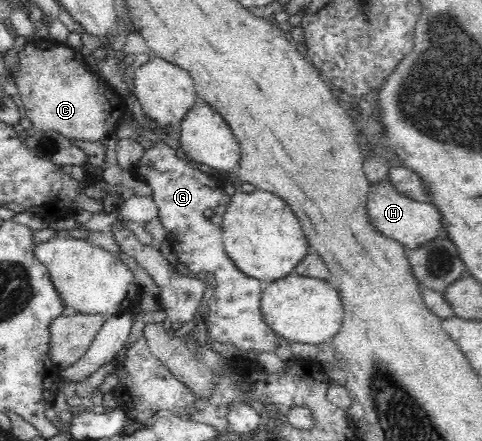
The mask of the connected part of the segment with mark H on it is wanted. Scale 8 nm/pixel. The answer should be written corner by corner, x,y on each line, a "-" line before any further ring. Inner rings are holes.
386,178
374,182
368,192
368,214
372,224
388,238
400,241
407,250
418,248
428,240
434,240
443,226
443,216
435,204
420,202
400,192
393,182

